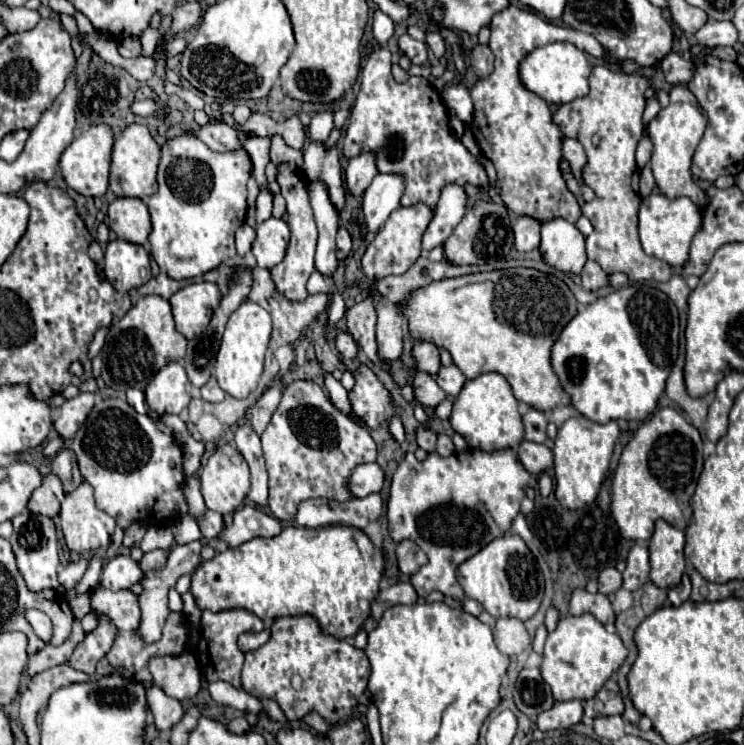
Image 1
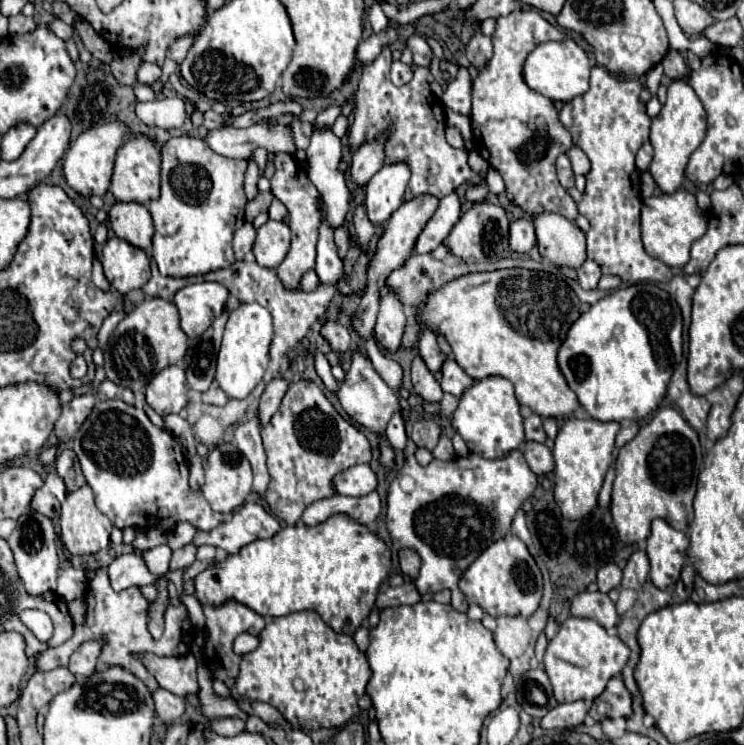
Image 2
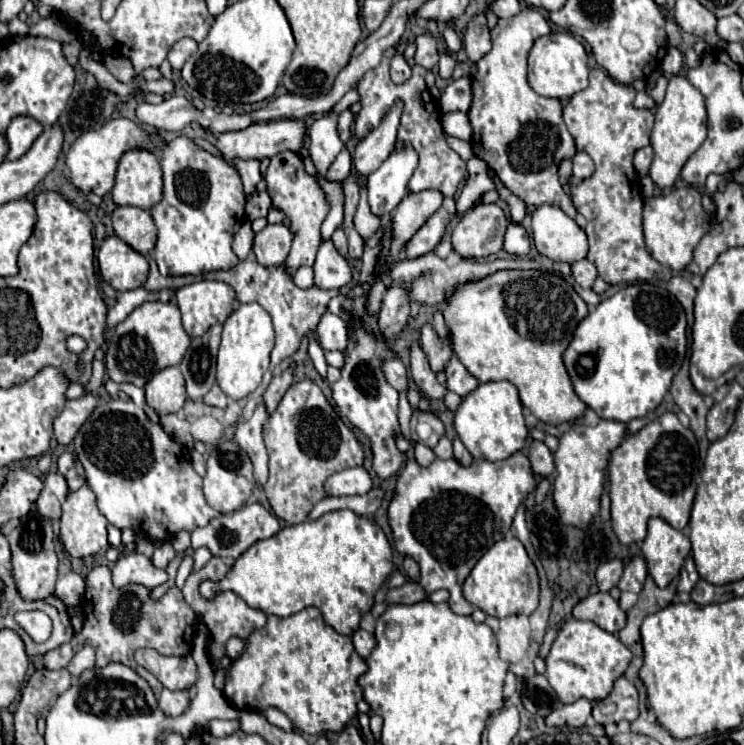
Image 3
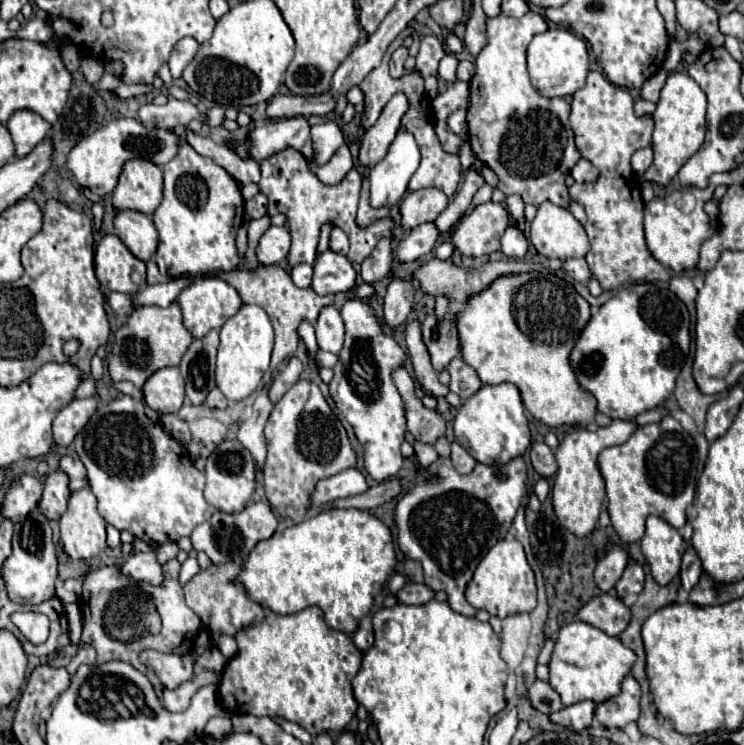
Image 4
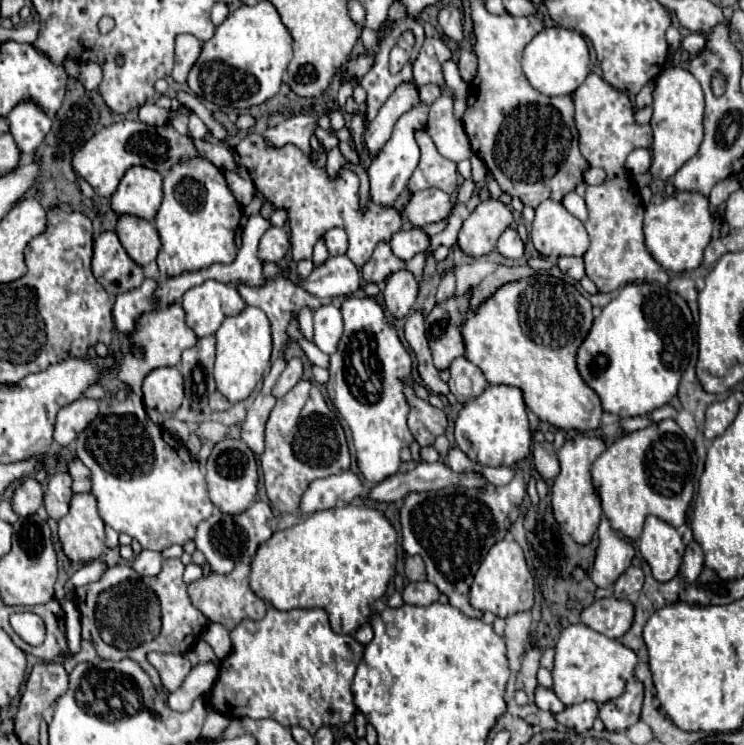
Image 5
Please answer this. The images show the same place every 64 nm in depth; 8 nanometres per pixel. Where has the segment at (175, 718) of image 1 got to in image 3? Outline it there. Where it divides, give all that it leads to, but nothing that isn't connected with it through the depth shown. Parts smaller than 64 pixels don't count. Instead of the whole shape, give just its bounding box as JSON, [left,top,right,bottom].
[158,690,190,716]

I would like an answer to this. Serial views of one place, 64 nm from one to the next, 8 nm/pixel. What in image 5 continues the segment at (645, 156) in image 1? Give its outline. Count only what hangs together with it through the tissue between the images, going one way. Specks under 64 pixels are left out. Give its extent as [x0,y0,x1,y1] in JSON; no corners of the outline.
[626,148,652,176]

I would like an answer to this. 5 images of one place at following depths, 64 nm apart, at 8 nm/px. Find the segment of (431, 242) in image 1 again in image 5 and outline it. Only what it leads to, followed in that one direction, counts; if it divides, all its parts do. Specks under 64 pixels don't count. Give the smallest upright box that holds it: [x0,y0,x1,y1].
[390,228,430,260]

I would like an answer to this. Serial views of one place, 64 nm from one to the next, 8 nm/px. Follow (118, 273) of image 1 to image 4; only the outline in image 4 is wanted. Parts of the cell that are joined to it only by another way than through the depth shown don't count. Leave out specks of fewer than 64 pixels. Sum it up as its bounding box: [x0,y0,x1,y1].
[94,236,146,294]

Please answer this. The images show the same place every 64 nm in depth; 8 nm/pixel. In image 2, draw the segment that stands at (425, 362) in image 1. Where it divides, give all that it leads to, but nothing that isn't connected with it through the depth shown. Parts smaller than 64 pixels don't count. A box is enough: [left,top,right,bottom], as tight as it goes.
[418,328,444,374]

